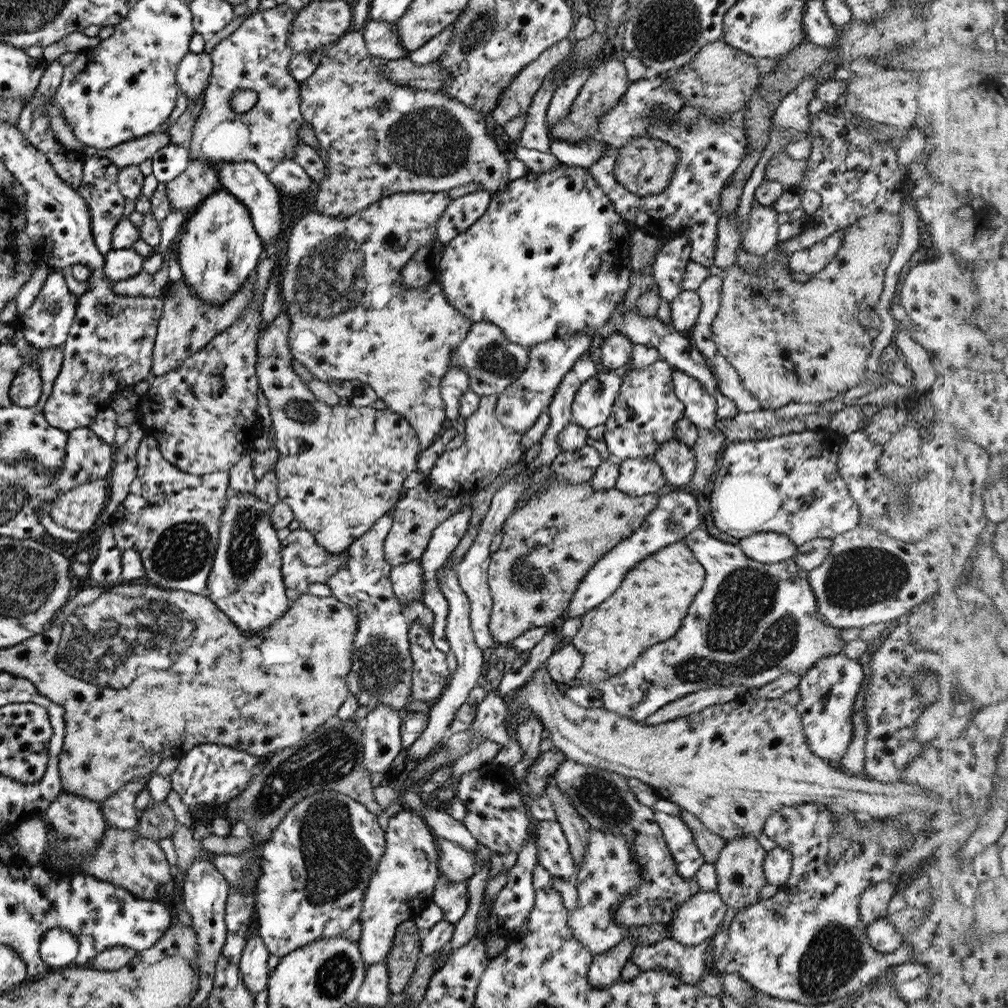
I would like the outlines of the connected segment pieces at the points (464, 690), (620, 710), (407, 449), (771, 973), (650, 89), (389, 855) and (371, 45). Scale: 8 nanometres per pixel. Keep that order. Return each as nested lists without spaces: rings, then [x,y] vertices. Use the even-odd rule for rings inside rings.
[[[455,569],[445,572],[445,575],[440,578],[438,589],[445,597],[446,603],[448,604],[444,634],[450,651],[456,658],[456,667],[451,674],[451,678],[447,681],[444,692],[430,705],[428,715],[426,715],[426,727],[413,741],[413,744],[406,748],[405,761],[423,759],[425,756],[428,756],[427,754],[429,754],[429,752],[433,752],[433,750],[440,745],[439,741],[443,738],[443,732],[445,732],[448,725],[451,724],[457,709],[466,701],[469,690],[471,690],[473,686],[476,686],[475,680],[481,672],[481,667],[485,664],[480,648],[473,640],[469,618],[470,604],[468,603],[463,589],[459,586],[457,575],[455,575]]]
[[[699,529],[691,531],[682,541],[705,570],[703,588],[689,604],[679,630],[671,639],[645,649],[623,672],[587,684],[601,691],[601,707],[605,710],[641,723],[664,704],[687,693],[735,685],[759,688],[785,673],[795,673],[801,678],[817,659],[841,652],[846,643],[839,638],[840,630],[825,624],[817,614],[816,600],[806,572],[797,569],[793,559],[777,564],[760,564],[744,556],[737,545],[716,540]]]
[[[281,312],[276,317],[273,317],[272,321],[267,322],[267,324],[264,327],[261,327],[261,314],[260,314],[260,329],[258,330],[258,334],[256,336],[256,379],[258,382],[258,388],[260,388],[260,391],[262,392],[262,395],[266,398],[266,403],[270,412],[270,417],[272,420],[272,440],[273,445],[276,448],[276,451],[278,452],[278,457],[276,460],[276,463],[274,464],[274,472],[276,476],[276,492],[279,497],[279,501],[283,502],[287,507],[290,508],[291,513],[293,514],[293,519],[299,523],[299,528],[307,530],[313,536],[313,539],[315,542],[321,547],[324,548],[327,552],[337,552],[339,550],[345,551],[346,548],[351,544],[353,541],[355,541],[359,536],[365,535],[377,520],[381,519],[381,516],[385,514],[389,514],[389,512],[392,511],[393,506],[400,500],[400,496],[402,495],[403,488],[401,487],[401,483],[403,480],[405,480],[405,477],[410,473],[413,472],[413,470],[416,468],[416,455],[417,452],[420,450],[419,448],[419,439],[417,438],[415,431],[409,426],[409,423],[405,418],[402,418],[402,416],[395,411],[392,411],[389,407],[386,407],[383,410],[376,410],[373,407],[344,407],[341,405],[337,405],[335,407],[330,407],[329,405],[323,404],[321,401],[318,401],[314,396],[313,393],[308,389],[308,386],[299,378],[297,374],[293,371],[293,368],[291,367],[291,360],[292,356],[290,353],[290,348],[288,345],[288,334],[289,334],[289,327],[290,327],[290,318],[289,315],[286,315],[285,313]]]
[[[803,802],[772,811],[766,818],[762,833],[777,847],[791,852],[790,875],[772,898],[759,900],[737,911],[729,926],[721,927],[712,937],[712,963],[716,971],[737,974],[753,990],[771,999],[809,1006],[825,1005],[859,991],[891,966],[913,962],[913,943],[903,941],[889,954],[871,948],[858,911],[861,892],[876,882],[894,877],[894,854],[882,853],[882,848],[871,839],[859,845],[834,837],[836,828],[832,823],[832,809],[819,803]]]
[[[649,74],[648,77],[629,84],[618,104],[598,118],[598,129],[607,152],[588,168],[588,173],[609,197],[615,212],[622,219],[628,220],[641,231],[663,230],[665,234],[669,232],[667,236],[671,236],[671,239],[679,236],[688,238],[690,261],[706,269],[711,268],[714,265],[719,194],[727,178],[739,167],[741,158],[747,155],[748,146],[742,127],[742,118],[747,107],[746,103],[732,113],[723,113],[720,116],[722,123],[712,121],[689,101],[679,98],[677,92],[671,90],[671,84],[667,80]],[[634,136],[650,136],[662,140],[675,148],[679,156],[669,182],[657,194],[635,196],[623,188],[613,176],[617,151]]]
[[[406,807],[387,820],[384,851],[367,881],[358,916],[360,937],[357,946],[367,965],[381,963],[393,942],[395,929],[401,921],[415,918],[430,903],[438,877],[434,836],[424,820]]]
[[[366,20],[360,30],[369,55],[383,61],[401,59],[406,57],[405,50],[397,42],[397,28],[395,23],[375,22]]]

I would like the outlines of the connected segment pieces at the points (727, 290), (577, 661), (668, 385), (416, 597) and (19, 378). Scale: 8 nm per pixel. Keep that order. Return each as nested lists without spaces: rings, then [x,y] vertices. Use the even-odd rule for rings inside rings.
[[[874,212],[867,216],[859,218],[853,224],[848,226],[841,239],[841,244],[835,253],[835,256],[822,268],[805,282],[796,282],[791,280],[791,272],[788,270],[788,261],[780,260],[780,252],[778,252],[778,243],[774,248],[770,248],[763,256],[763,272],[759,275],[745,273],[743,269],[737,267],[737,264],[730,262],[728,266],[724,266],[720,274],[721,297],[719,297],[719,309],[710,322],[712,332],[712,341],[715,343],[718,353],[723,356],[727,363],[737,371],[742,387],[750,392],[757,400],[761,409],[776,409],[789,403],[823,403],[829,399],[837,399],[837,397],[848,391],[852,386],[859,384],[864,378],[866,362],[868,361],[870,352],[872,352],[872,342],[875,336],[879,334],[879,318],[875,313],[875,306],[879,300],[879,294],[883,290],[883,281],[885,269],[892,257],[901,232],[901,221],[896,213],[890,212]]]
[[[568,641],[553,651],[545,661],[549,676],[558,685],[576,683],[576,674],[582,663],[582,656]]]
[[[657,358],[651,365],[643,369],[632,368],[627,376],[623,376],[618,395],[612,404],[611,414],[604,422],[605,430],[602,440],[614,460],[649,459],[664,442],[670,438],[676,438],[676,422],[682,416],[684,416],[684,406],[673,392],[672,369],[661,358]]]
[[[418,561],[391,566],[389,582],[393,594],[404,605],[411,601],[421,601],[423,569]]]
[[[31,359],[21,364],[11,379],[7,395],[15,405],[33,406],[40,397],[42,380],[36,361],[37,359]]]

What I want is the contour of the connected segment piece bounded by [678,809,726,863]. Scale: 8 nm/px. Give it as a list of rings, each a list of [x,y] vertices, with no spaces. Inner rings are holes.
[[[685,809],[678,812],[678,817],[687,825],[691,831],[697,850],[701,853],[704,862],[714,863],[719,851],[725,846],[726,841],[708,828],[705,828],[696,816]]]

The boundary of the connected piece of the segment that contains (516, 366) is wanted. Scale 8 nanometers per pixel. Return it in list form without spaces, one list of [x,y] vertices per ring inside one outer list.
[[[490,322],[470,324],[465,338],[457,344],[450,354],[450,366],[458,366],[465,371],[468,388],[477,396],[498,395],[508,387],[523,371],[528,361],[528,347],[513,344],[500,332],[497,325]]]

